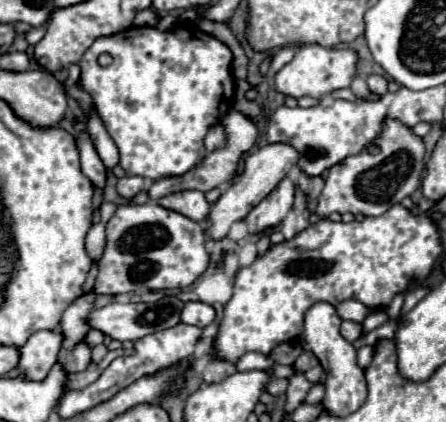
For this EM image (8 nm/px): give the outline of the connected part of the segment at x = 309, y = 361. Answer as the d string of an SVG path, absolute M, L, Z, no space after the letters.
M303 352L297 360L295 360L295 370L299 370L299 372L307 372L309 368L313 368L317 364L317 358L315 356L311 356L311 352Z

